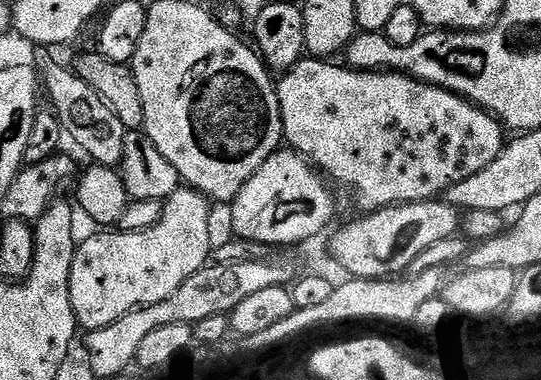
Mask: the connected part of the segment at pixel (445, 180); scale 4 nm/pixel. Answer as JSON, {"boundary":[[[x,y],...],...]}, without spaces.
{"boundary":[[[305,57],[283,74],[281,83],[279,80],[275,84],[284,137],[291,150],[307,159],[333,184],[349,187],[357,205],[368,207],[364,209],[435,200],[447,187],[463,184],[479,171],[486,170],[506,146],[505,128],[500,128],[487,110],[465,99],[463,94],[444,87],[432,87],[410,75],[387,69],[358,71],[347,65],[335,67],[334,64]]]}

